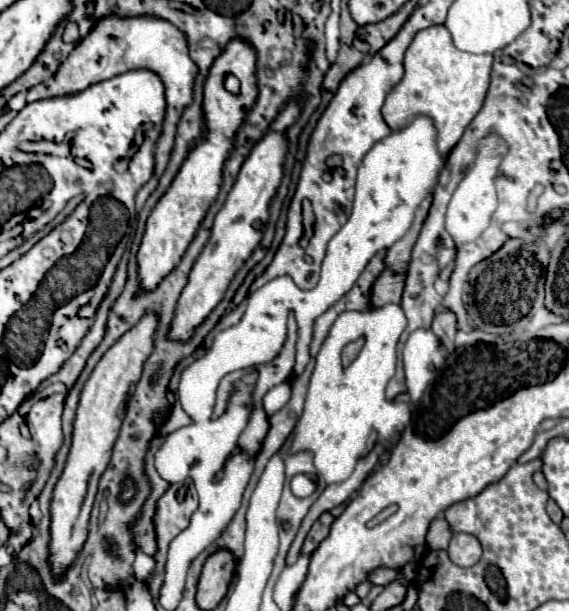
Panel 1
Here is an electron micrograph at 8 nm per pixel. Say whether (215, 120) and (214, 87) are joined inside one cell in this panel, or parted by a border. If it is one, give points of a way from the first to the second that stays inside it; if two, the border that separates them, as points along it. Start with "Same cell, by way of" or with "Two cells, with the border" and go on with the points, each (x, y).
Same cell, by way of (214, 107)

